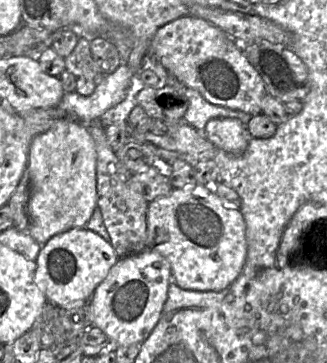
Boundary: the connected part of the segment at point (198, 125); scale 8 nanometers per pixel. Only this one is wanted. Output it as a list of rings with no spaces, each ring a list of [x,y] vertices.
[[[168,77],[167,84],[173,86],[178,92],[183,93],[187,97],[189,105],[184,115],[184,122],[195,128],[201,134],[204,133],[206,124],[212,119],[233,118],[247,126],[253,117],[241,111],[211,104],[199,92],[182,85],[177,80]]]

